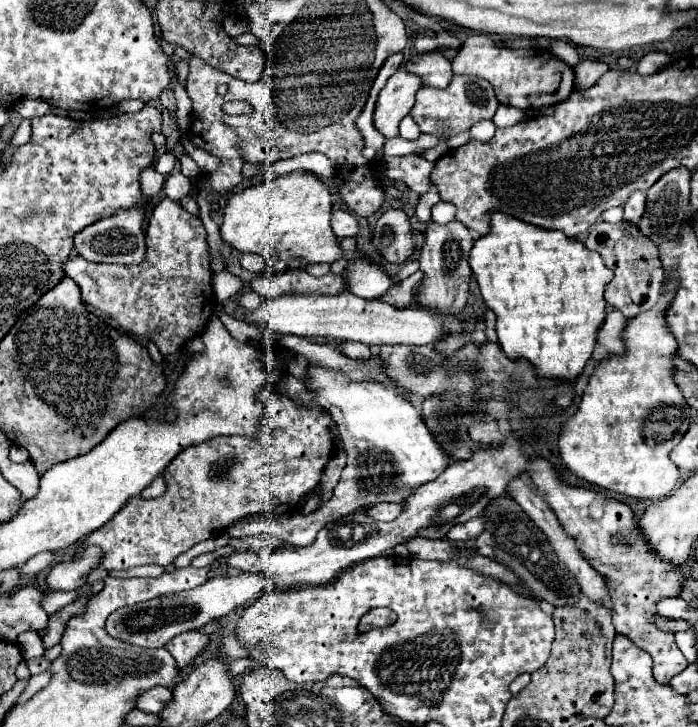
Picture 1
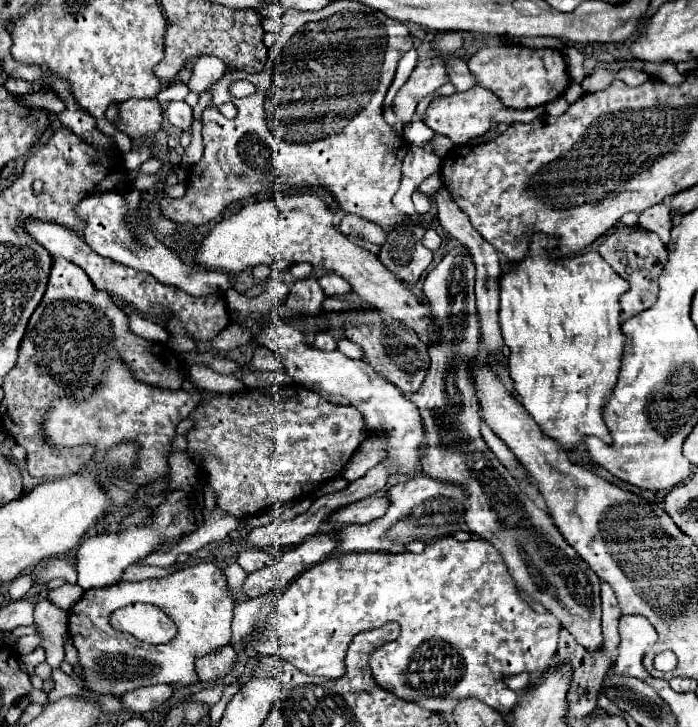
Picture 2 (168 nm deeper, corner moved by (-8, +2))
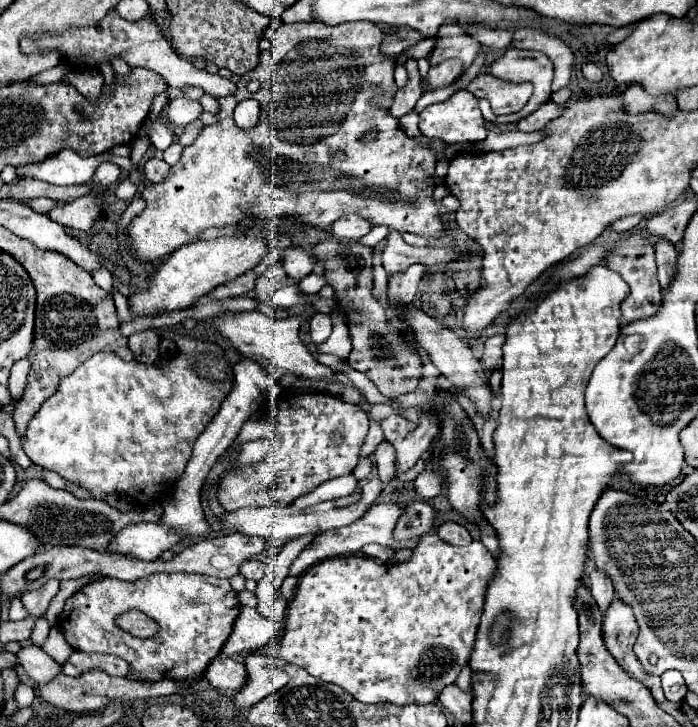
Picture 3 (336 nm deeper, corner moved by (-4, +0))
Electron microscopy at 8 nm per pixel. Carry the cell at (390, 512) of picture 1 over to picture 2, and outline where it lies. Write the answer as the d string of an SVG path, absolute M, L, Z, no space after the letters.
M378 495L378 497L368 497L364 501L346 505L344 509L338 509L330 517L330 523L332 527L336 527L336 525L348 525L348 523L368 523L376 517L382 517L390 507L388 497L390 495Z

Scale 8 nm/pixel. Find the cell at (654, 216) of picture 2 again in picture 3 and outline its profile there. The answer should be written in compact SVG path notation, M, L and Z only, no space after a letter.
M658 239L656 263L658 263L658 279L660 279L662 289L668 289L674 275L678 273L676 271L676 259L678 259L676 247L672 247L672 243L668 243L666 239Z

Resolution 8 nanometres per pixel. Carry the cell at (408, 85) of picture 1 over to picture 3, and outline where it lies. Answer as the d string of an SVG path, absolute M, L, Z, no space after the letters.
M456 59L442 61L440 65L430 67L430 73L428 73L428 89L446 87L446 85L454 83L460 75L462 75L462 63L460 61L456 61Z

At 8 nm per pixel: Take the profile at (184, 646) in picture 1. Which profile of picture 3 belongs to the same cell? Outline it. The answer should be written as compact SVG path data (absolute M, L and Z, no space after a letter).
M220 653L206 671L206 679L212 683L216 689L230 689L230 691L240 691L246 685L246 667L244 663L232 661L228 655Z

